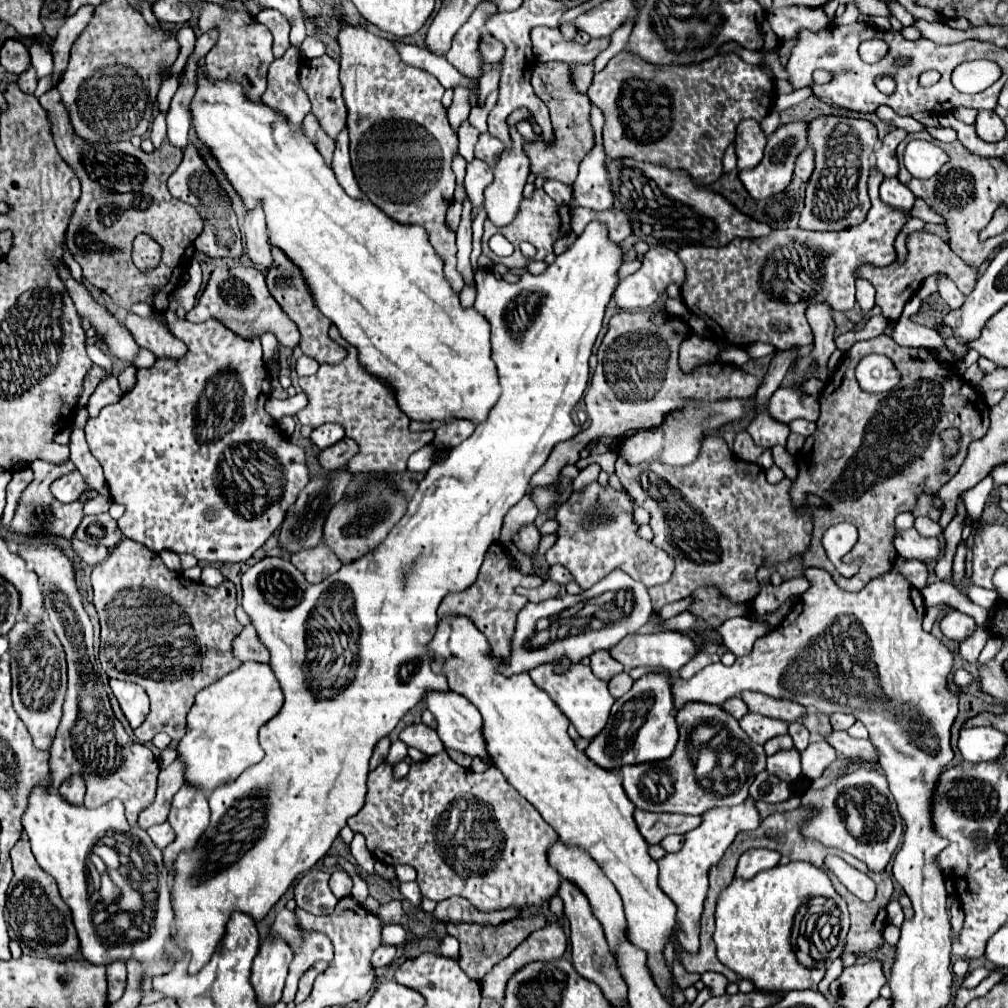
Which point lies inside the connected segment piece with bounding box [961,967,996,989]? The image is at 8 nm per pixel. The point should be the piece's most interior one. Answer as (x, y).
(973, 978)

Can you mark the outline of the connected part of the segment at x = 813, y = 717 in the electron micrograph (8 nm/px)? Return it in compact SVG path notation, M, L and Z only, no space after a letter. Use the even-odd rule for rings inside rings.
M809 711L801 723L815 735L829 735L831 733L831 725L829 725L829 717L825 713L817 713L817 711Z

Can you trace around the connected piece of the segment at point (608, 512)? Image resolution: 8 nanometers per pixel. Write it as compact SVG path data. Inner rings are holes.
M593 481L585 489L573 491L571 497L557 507L553 519L559 523L559 529L555 531L557 541L545 553L545 559L549 565L561 563L569 569L581 589L593 587L615 569L625 571L645 587L667 583L673 575L675 559L637 535L639 525L633 521L633 501L627 491L613 489L611 485L603 487Z

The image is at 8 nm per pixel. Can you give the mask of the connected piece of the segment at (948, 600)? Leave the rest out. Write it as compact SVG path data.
M937 581L933 585L927 585L923 591L923 601L927 607L933 607L933 605L947 605L951 609L957 609L969 617L975 619L975 623L979 627L983 627L987 623L987 617L989 617L989 611L975 605L973 601L969 601L969 597L957 589L951 581Z

